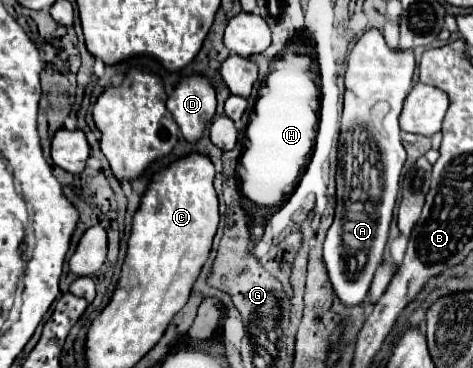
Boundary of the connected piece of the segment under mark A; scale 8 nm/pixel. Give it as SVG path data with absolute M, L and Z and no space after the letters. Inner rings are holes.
M377 29L363 33L347 57L337 165L337 207L333 225L323 243L323 261L329 281L345 307L357 307L365 301L373 275L383 261L399 179L407 157L397 119L411 89L413 69L413 51L391 51Z

